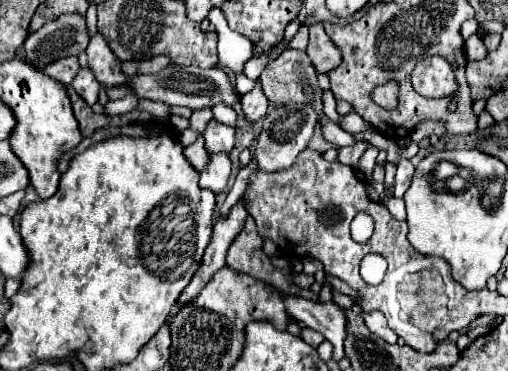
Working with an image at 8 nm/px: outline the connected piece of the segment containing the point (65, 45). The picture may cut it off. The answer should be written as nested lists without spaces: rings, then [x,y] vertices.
[[[59,16],[59,20],[47,20],[37,32],[29,34],[23,44],[23,56],[37,68],[63,58],[77,56],[89,44],[89,32],[85,16]]]

